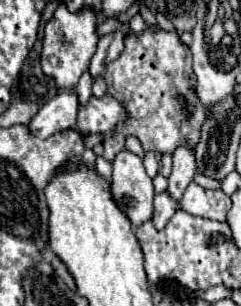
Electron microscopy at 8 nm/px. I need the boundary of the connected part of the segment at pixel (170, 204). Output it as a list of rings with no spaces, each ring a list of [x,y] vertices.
[[[159,193],[155,195],[155,213],[153,213],[153,225],[157,231],[165,229],[167,221],[173,217],[177,211],[177,201],[169,197],[169,193]]]

